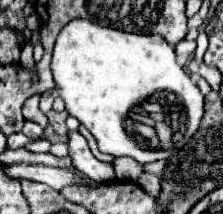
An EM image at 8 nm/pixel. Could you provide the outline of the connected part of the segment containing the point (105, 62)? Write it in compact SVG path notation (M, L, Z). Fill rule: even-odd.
M73 19L61 29L55 41L51 73L57 89L61 89L61 99L65 101L67 111L89 129L97 139L101 153L115 157L127 155L139 163L169 159L199 129L199 121L203 117L203 95L183 67L177 65L173 47L159 35L135 35L101 27L87 19ZM155 91L169 91L177 95L177 115L173 115L173 125L179 121L181 135L173 135L171 149L143 149L123 125L129 111Z

